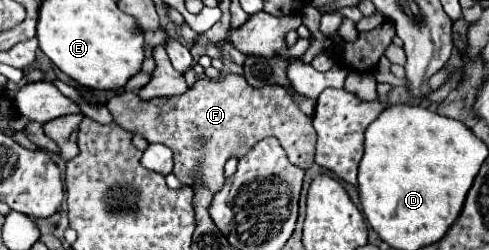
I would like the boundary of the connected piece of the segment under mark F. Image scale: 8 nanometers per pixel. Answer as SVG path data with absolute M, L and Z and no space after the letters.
M225 75L219 81L199 79L181 97L163 97L143 101L131 91L117 93L107 109L113 121L131 133L143 135L149 143L167 145L175 157L175 177L183 185L199 175L211 193L223 187L225 161L235 155L243 157L257 141L265 137L277 137L287 153L287 159L303 169L313 165L315 157L315 129L311 117L303 115L291 95L279 85L265 85L261 89L251 87L243 75Z

